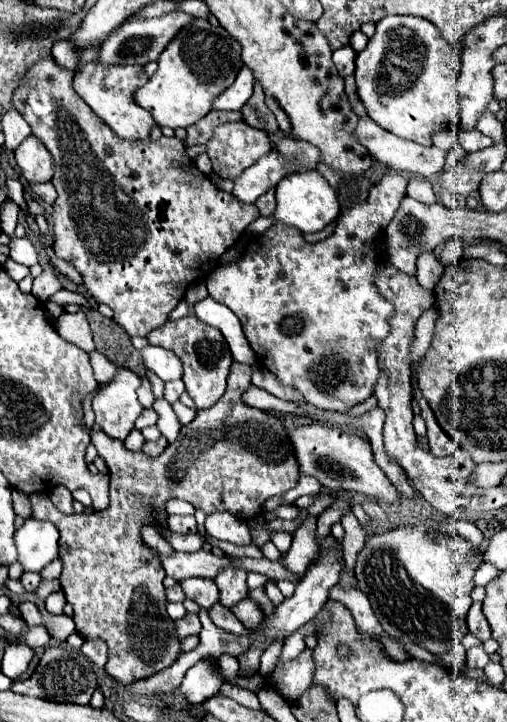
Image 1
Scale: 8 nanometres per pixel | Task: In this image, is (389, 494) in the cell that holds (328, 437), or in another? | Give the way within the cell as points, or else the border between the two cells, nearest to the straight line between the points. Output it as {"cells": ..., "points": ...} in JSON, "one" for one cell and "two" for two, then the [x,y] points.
{"cells":"one","points":[[357,464]]}

